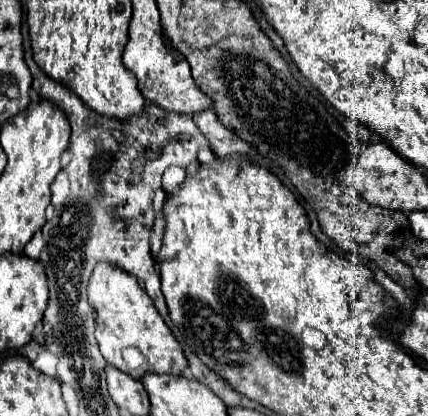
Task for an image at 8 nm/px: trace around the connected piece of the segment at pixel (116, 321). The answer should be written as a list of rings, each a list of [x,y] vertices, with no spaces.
[[[98,263],[88,283],[88,303],[96,313],[96,341],[100,353],[116,369],[134,379],[142,379],[144,373],[180,375],[188,365],[180,343],[174,339],[134,275],[120,271],[110,263]]]

